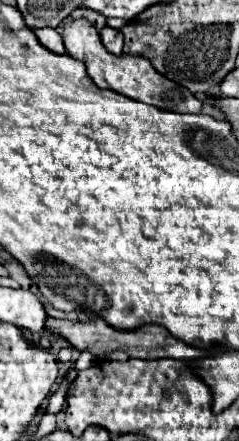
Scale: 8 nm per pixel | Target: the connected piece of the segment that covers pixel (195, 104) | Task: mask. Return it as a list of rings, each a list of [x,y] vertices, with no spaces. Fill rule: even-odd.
[[[73,18],[69,22],[63,22],[61,26],[61,36],[63,36],[63,44],[69,56],[75,56],[77,60],[81,60],[87,68],[87,74],[93,78],[93,82],[99,88],[109,88],[115,90],[127,98],[157,106],[161,110],[171,110],[171,112],[193,112],[199,114],[203,102],[193,96],[187,88],[175,84],[173,80],[167,80],[165,76],[161,76],[159,72],[155,72],[155,68],[151,66],[151,62],[143,56],[131,56],[131,54],[121,54],[115,56],[111,52],[107,52],[107,48],[101,42],[99,30],[87,20],[87,18]]]

